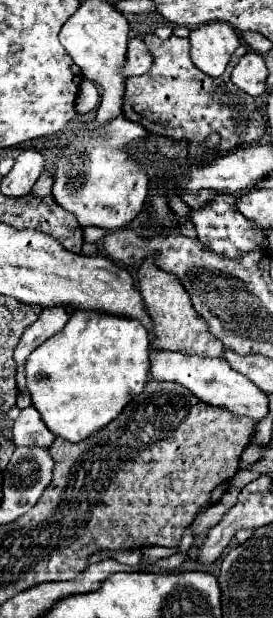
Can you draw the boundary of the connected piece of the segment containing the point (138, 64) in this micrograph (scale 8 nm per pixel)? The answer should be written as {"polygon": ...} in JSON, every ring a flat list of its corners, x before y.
{"polygon":[[132,38,128,42,128,52,126,52,126,62,122,66,122,74,128,76,142,76,148,72,152,66,152,56,146,48,146,44,140,38]]}

